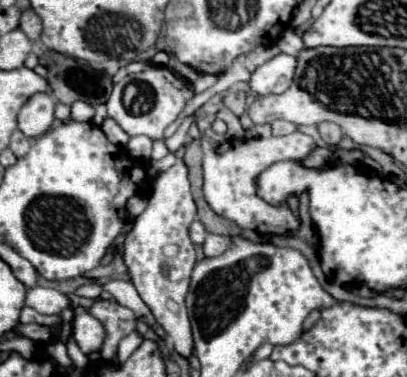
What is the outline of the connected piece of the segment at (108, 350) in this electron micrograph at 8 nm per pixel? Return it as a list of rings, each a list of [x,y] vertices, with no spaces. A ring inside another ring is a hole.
[[[115,298],[95,300],[89,312],[97,316],[105,327],[106,337],[101,349],[101,358],[109,361],[117,354],[119,340],[135,330],[137,316],[133,314],[133,310],[121,306]]]

